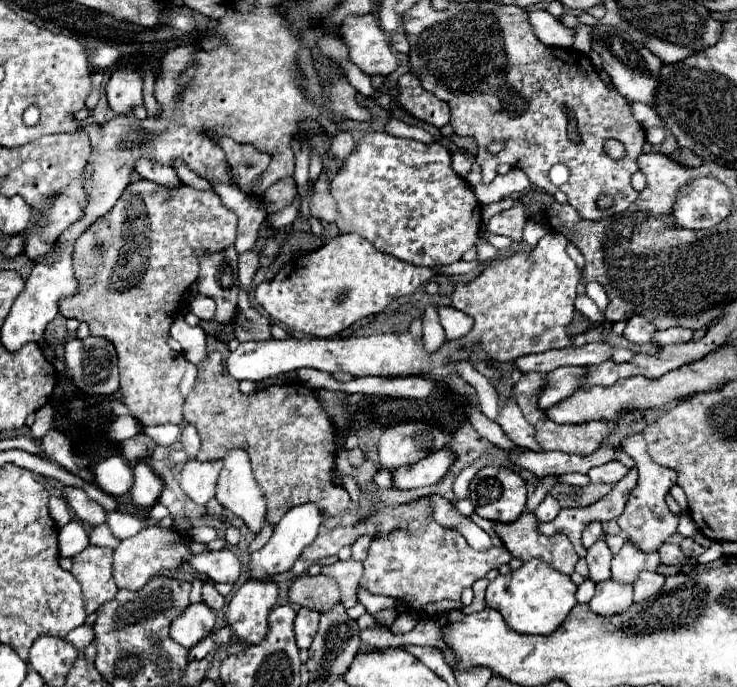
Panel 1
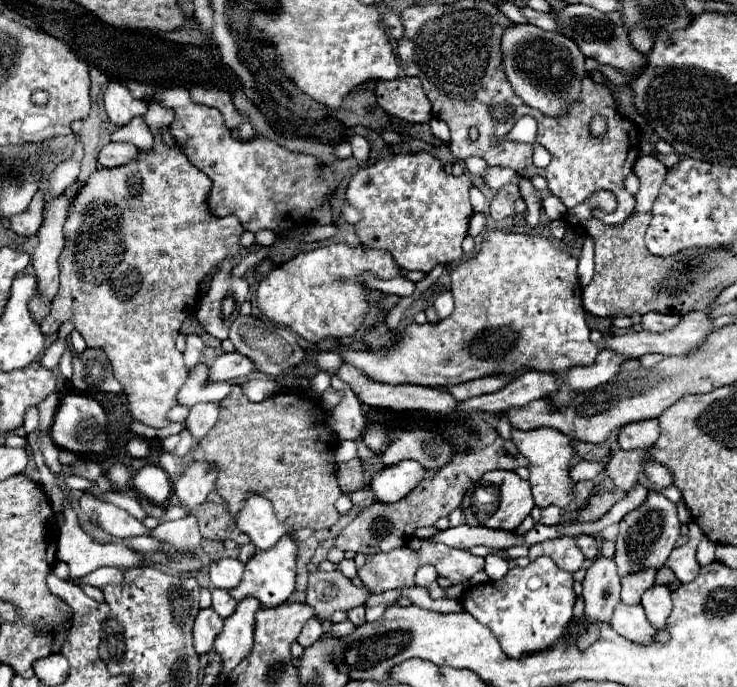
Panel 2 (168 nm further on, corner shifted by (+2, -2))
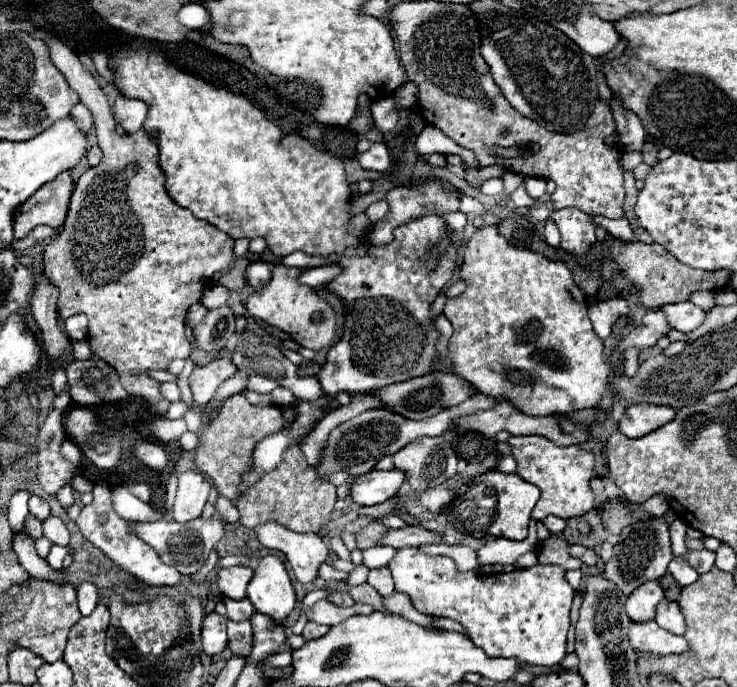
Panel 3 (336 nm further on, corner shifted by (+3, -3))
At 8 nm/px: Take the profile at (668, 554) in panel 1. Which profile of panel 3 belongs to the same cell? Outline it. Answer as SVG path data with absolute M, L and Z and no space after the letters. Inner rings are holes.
M676 556L670 566L668 566L668 572L674 576L674 580L680 584L680 586L688 586L692 582L698 580L698 572L686 562L684 556Z

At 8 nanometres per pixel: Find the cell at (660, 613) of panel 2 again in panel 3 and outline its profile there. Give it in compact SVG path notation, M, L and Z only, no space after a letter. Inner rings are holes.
M662 600L658 604L658 610L656 610L656 624L672 634L684 634L686 626L684 626L684 618L680 614L680 608L676 606L676 602L670 602L670 600Z

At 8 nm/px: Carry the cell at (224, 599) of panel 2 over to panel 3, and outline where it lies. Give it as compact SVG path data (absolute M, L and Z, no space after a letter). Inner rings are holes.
M222 598L224 606L226 606L226 616L228 620L240 622L240 620L248 620L254 614L254 606L248 598L242 600L232 600L232 598Z

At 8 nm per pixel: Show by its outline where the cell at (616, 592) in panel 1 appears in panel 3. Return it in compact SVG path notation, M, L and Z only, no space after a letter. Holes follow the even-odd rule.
M654 620L650 622L630 622L630 644L634 650L654 652L654 654L680 654L688 648L682 636L674 636L662 630Z

